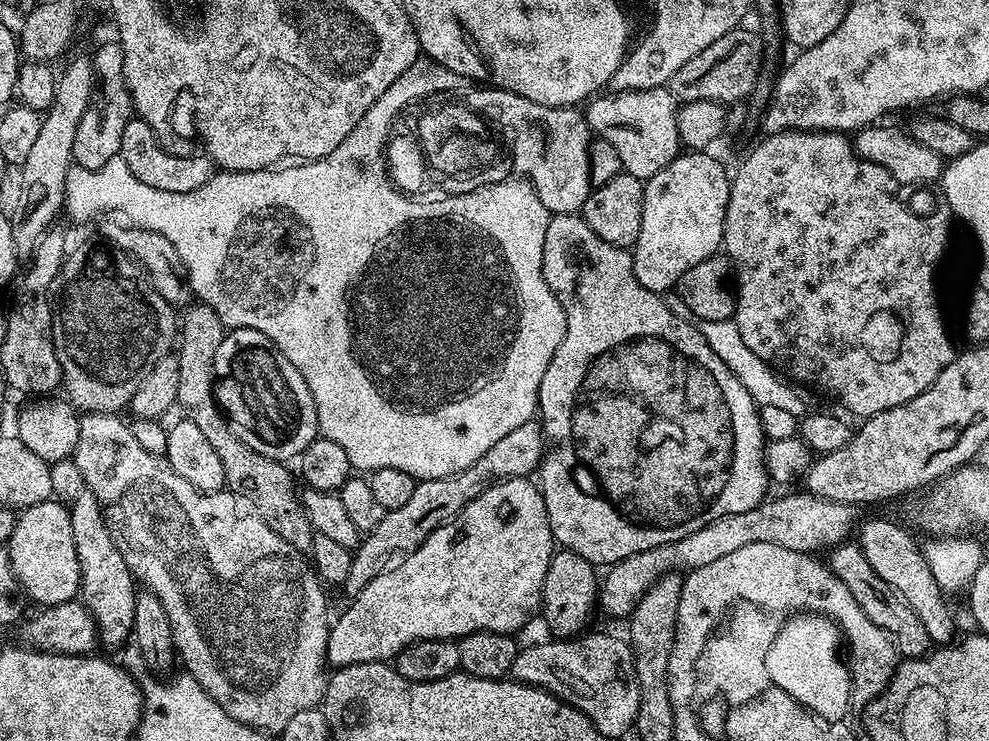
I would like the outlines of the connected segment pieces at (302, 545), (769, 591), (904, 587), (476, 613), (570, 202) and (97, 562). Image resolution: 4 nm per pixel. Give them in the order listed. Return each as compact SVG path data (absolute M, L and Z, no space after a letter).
M196 302L188 310L185 316L183 313L182 323L178 328L178 351L175 353L178 362L176 403L181 413L187 420L194 422L198 430L202 430L203 436L210 441L210 446L214 446L218 458L222 458L227 491L248 503L260 515L262 522L266 522L266 526L270 526L270 530L278 534L278 538L290 542L290 546L301 550L311 549L314 535L312 523L310 518L306 518L306 510L298 488L296 492L297 481L294 476L292 481L292 476L288 473L289 465L274 458L266 458L266 454L258 454L258 450L250 450L250 446L246 446L242 438L233 434L224 413L216 403L214 354L218 354L218 346L226 331L224 323L218 318L218 314L214 314L209 304Z
M754 542L750 546L742 546L734 550L734 554L726 554L726 558L718 558L718 562L710 562L710 566L702 566L695 569L685 579L682 598L684 608L688 612L704 612L704 608L716 608L716 604L724 604L724 600L738 601L738 594L762 594L762 602L768 602L767 611L772 614L780 614L780 590L782 590L782 614L815 613L818 616L829 618L839 628L839 633L843 643L852 651L850 658L850 669L852 677L851 703L857 709L864 709L875 696L886 690L886 686L891 682L892 675L896 672L898 663L898 653L896 647L890 642L888 635L870 618L866 618L866 613L862 611L862 606L858 606L854 594L846 590L846 584L842 578L838 578L832 573L827 563L816 561L815 555L806 552L795 552L786 550L786 546L774 546L770 542Z
M870 520L859 527L858 543L862 554L866 554L866 562L874 566L874 574L882 578L899 594L904 601L918 614L922 626L926 626L926 634L930 634L933 645L948 646L953 643L957 629L953 620L953 609L948 609L946 594L934 580L924 557L923 547L903 528L892 520Z
M501 479L499 484L490 486L484 493L479 494L468 505L462 509L448 524L434 529L425 541L418 546L418 550L402 563L402 566L395 567L378 578L374 578L360 593L351 597L350 605L340 617L335 617L334 623L328 630L328 659L327 663L333 669L345 668L351 664L362 662L395 661L396 655L406 646L410 646L419 640L454 640L459 641L461 636L469 636L475 632L507 632L516 634L516 631L531 618L537 615L542 604L544 595L544 583L546 582L546 570L550 566L550 558L554 551L554 541L550 530L550 518L546 518L546 502L542 498L539 487L531 479Z
M476 86L466 99L467 107L480 113L485 121L500 127L512 151L512 164L517 173L526 173L532 189L542 198L549 214L576 214L581 211L592 192L592 140L594 133L588 126L585 113L579 107L540 108L541 120L528 120L528 112L536 112L538 105L530 98L491 86Z
M85 490L78 494L76 500L70 504L70 527L74 530L74 550L76 551L76 561L80 567L80 594L79 599L90 610L92 617L96 619L98 629L98 640L101 645L108 648L119 649L125 639L132 634L132 623L134 622L134 602L138 591L137 581L132 575L132 571L126 566L126 558L114 546L114 538L110 538L110 530L104 521L104 515L100 510L100 504L94 498L94 494Z

